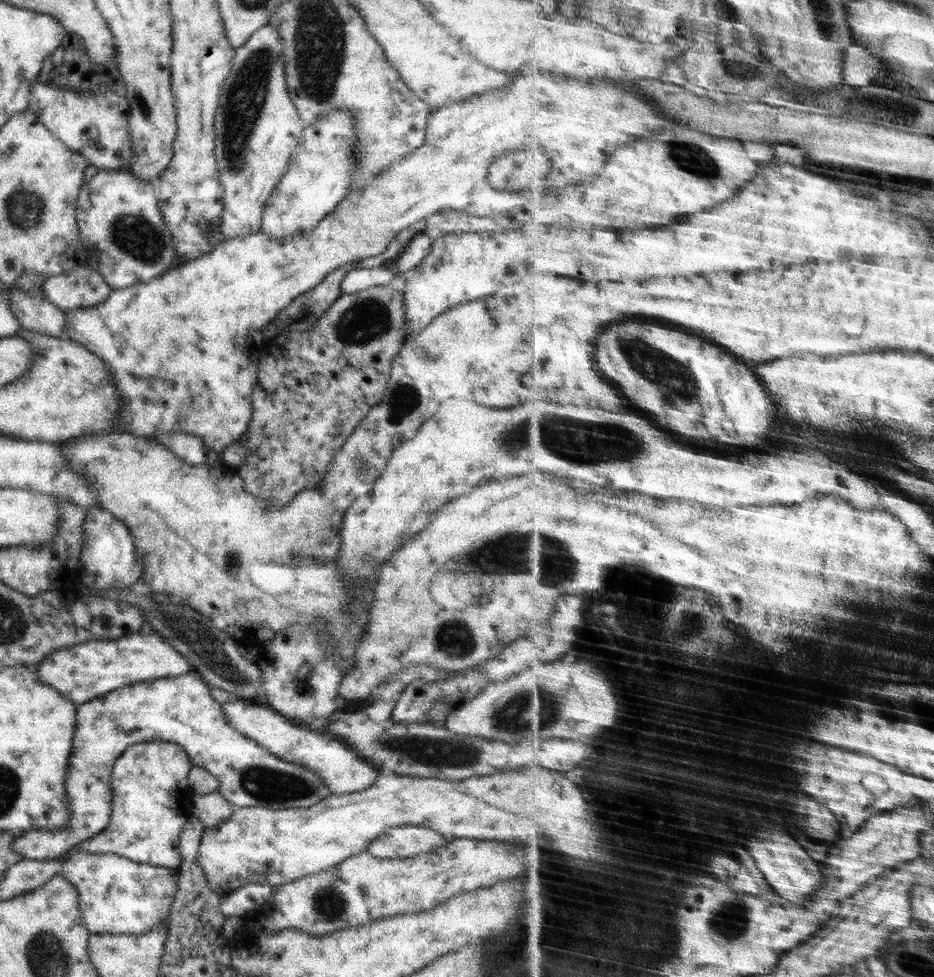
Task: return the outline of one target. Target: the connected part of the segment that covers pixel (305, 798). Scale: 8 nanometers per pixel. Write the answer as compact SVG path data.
M193 669L177 677L164 677L122 686L77 705L72 753L68 757L65 776L65 792L69 803L67 824L64 825L64 829L58 831L44 829L18 834L12 842L13 852L22 859L58 860L70 848L102 832L110 823L113 800L110 782L114 763L128 745L143 742L160 740L176 742L184 747L192 761L192 766L201 766L213 774L220 783L217 792L220 792L224 800L234 807L263 807L269 810L302 809L316 805L331 796L331 791L318 773L294 762L286 762L258 745L256 741L242 735L226 721L226 713L220 706L221 704L212 698L208 684Z

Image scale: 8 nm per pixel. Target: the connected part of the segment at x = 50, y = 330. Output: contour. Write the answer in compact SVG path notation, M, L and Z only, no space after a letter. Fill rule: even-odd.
M10 288L9 310L20 328L38 332L45 336L64 338L65 312L53 306L42 295Z

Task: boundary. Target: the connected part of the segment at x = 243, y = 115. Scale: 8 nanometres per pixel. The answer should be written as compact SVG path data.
M262 26L248 38L244 46L235 48L232 58L232 68L228 78L222 85L219 96L214 130L216 148L214 150L220 184L224 190L224 211L220 230L228 238L244 238L261 230L262 213L266 200L274 191L276 183L280 182L295 148L300 144L304 123L297 108L290 98L286 84L284 61L282 60L283 46L280 34L274 26Z

